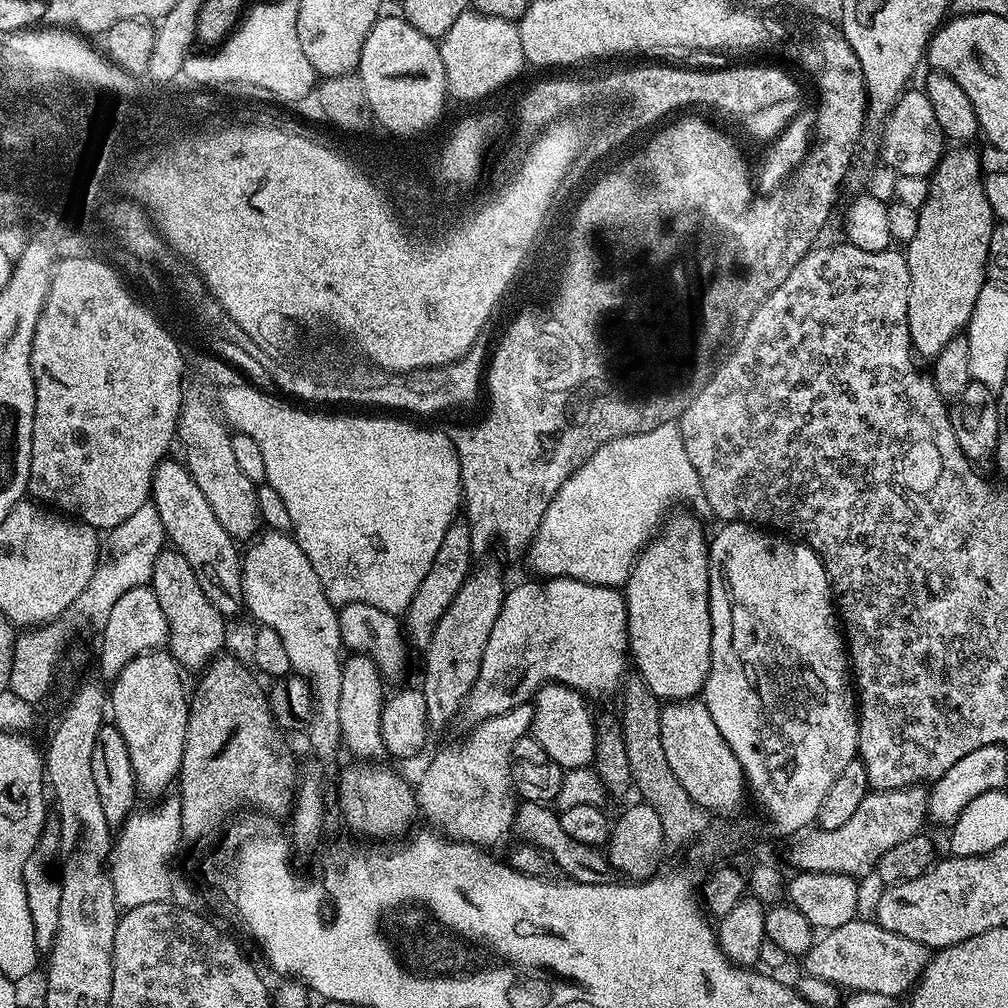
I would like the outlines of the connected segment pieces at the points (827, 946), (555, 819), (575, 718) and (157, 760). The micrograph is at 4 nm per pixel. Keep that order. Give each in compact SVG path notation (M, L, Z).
M872 918L851 920L821 936L824 937L819 937L802 958L803 973L825 979L849 991L873 991L903 997L911 993L920 981L920 975L930 959L930 950L925 944L902 938L902 934L886 930Z
M521 803L516 810L514 832L520 835L517 837L523 843L532 844L535 848L542 848L549 856L552 856L561 873L569 881L577 884L606 884L613 879L614 869L607 855L595 844L578 842L578 838L570 838L570 834L566 834L566 830L562 830L559 815L547 803Z
M543 684L532 697L531 739L542 746L546 754L559 768L587 768L595 758L598 726L592 722L588 713L589 701L575 688L565 684Z
M157 650L155 652L147 652L146 654L142 654L138 658L134 658L130 662L126 662L126 666L122 666L122 670L120 671L119 674L117 674L116 679L111 681L111 684L110 684L110 720L111 720L111 723L116 725L118 734L122 734L122 738L126 738L126 750L130 750L130 766L134 770L134 778L136 779L136 790L137 790L137 793L139 793L141 797L144 797L144 796L156 796L152 798L163 797L165 793L167 793L169 789L171 789L168 787L170 787L171 784L173 787L173 785L177 783L178 777L180 775L180 767L182 766L182 758L184 757L184 747L186 746L186 722L188 721L188 702L189 702L189 697L186 695L186 688L184 692L184 680L182 677L180 677L180 675L182 675L182 669L180 665L176 663L176 659L172 657L172 653L167 650Z

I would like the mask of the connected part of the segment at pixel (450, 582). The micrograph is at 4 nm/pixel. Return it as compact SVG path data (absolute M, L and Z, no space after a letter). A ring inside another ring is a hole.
M455 520L447 528L442 544L438 548L438 552L434 557L432 566L428 569L428 573L420 586L415 590L414 598L408 603L408 608L403 615L402 622L405 628L405 639L413 646L425 649L430 638L433 636L433 630L436 629L442 615L450 606L450 602L454 600L454 596L461 589L462 582L471 572L472 562L472 543L470 542L470 534L467 521Z

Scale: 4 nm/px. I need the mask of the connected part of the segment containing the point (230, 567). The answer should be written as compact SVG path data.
M172 459L161 460L154 470L150 501L158 510L171 547L181 552L186 562L190 562L190 570L194 570L194 578L198 578L198 586L202 586L202 594L210 598L214 610L221 612L225 618L239 617L245 605L241 553L236 552L237 541L222 530L218 518L214 518L214 510L210 510L210 502L206 502L202 490L198 490L198 482L194 482L187 467L179 459Z

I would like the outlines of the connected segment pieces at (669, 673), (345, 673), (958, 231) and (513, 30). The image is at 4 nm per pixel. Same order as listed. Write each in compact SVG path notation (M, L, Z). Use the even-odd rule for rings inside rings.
M676 516L660 525L655 536L641 550L632 565L632 573L623 585L628 611L628 651L635 671L650 686L657 700L690 700L704 691L712 661L712 619L708 597L708 545L704 528L696 516Z
M348 654L343 657L341 670L341 694L338 701L338 726L343 747L353 752L353 757L364 762L372 762L385 755L382 742L382 706L386 699L384 692L385 677L381 675L379 666L368 656Z
M956 146L953 150L945 151L944 156L940 159L940 165L936 167L928 181L928 197L926 202L918 210L918 230L914 238L906 245L906 255L908 258L908 269L910 270L910 290L908 291L908 325L910 326L910 338L912 346L917 357L929 356L935 358L940 351L954 337L961 335L967 329L970 318L974 314L974 302L978 294L984 289L986 283L986 273L988 271L988 247L994 227L994 217L990 210L990 202L986 202L986 190L980 172L980 156L972 149L972 146Z
M469 10L454 21L454 26L446 30L438 43L442 66L446 66L448 91L455 99L457 96L460 100L480 100L510 83L526 68L520 25L515 20Z

